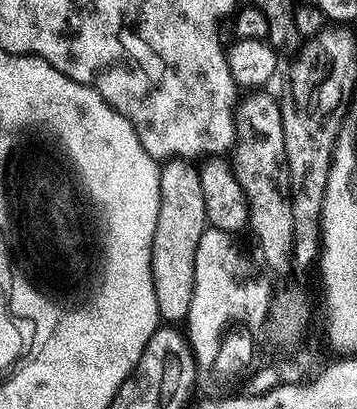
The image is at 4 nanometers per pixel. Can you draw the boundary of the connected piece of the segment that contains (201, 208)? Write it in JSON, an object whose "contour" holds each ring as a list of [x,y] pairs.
{"contour":[[[182,159],[164,161],[159,170],[159,178],[161,203],[157,211],[157,231],[153,231],[151,248],[153,295],[157,295],[160,322],[183,323],[189,315],[189,303],[193,303],[193,267],[197,243],[201,243],[201,235],[209,227],[205,196],[201,189],[199,169],[192,162]]]}

